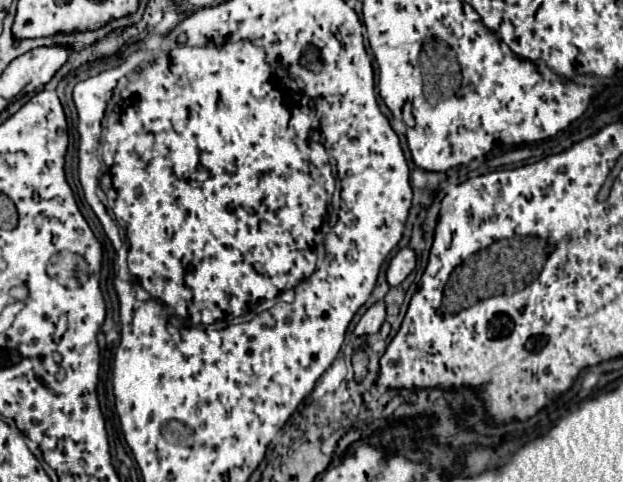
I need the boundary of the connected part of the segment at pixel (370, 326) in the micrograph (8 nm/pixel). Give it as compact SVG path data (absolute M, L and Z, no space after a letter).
M378 302L374 306L370 306L366 310L366 314L360 318L360 322L354 326L354 334L356 336L364 336L364 334L374 334L380 330L382 322L386 318L386 308Z

